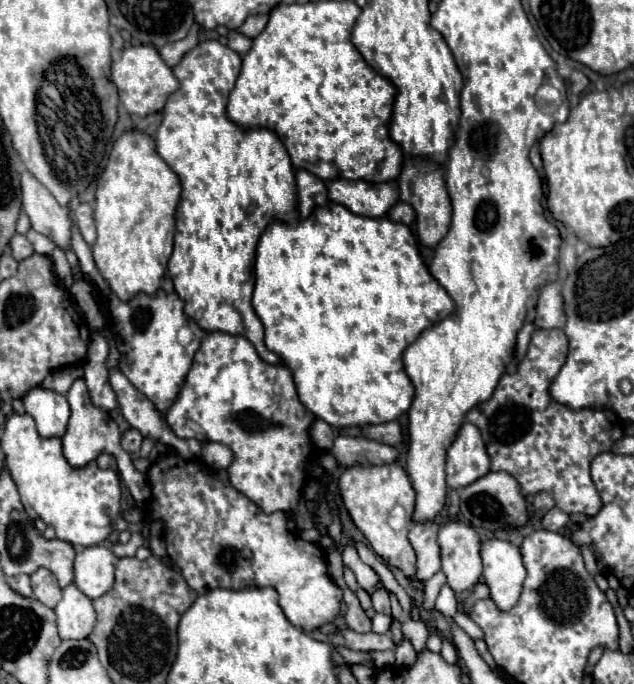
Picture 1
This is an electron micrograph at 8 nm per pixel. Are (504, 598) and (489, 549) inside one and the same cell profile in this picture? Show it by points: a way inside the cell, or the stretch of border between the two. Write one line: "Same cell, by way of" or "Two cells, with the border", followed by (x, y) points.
Same cell, by way of (495, 572)

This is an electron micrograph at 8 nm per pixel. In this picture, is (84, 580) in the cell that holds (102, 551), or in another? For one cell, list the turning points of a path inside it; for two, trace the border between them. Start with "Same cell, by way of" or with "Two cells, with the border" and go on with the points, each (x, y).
Same cell, by way of (87, 564)

